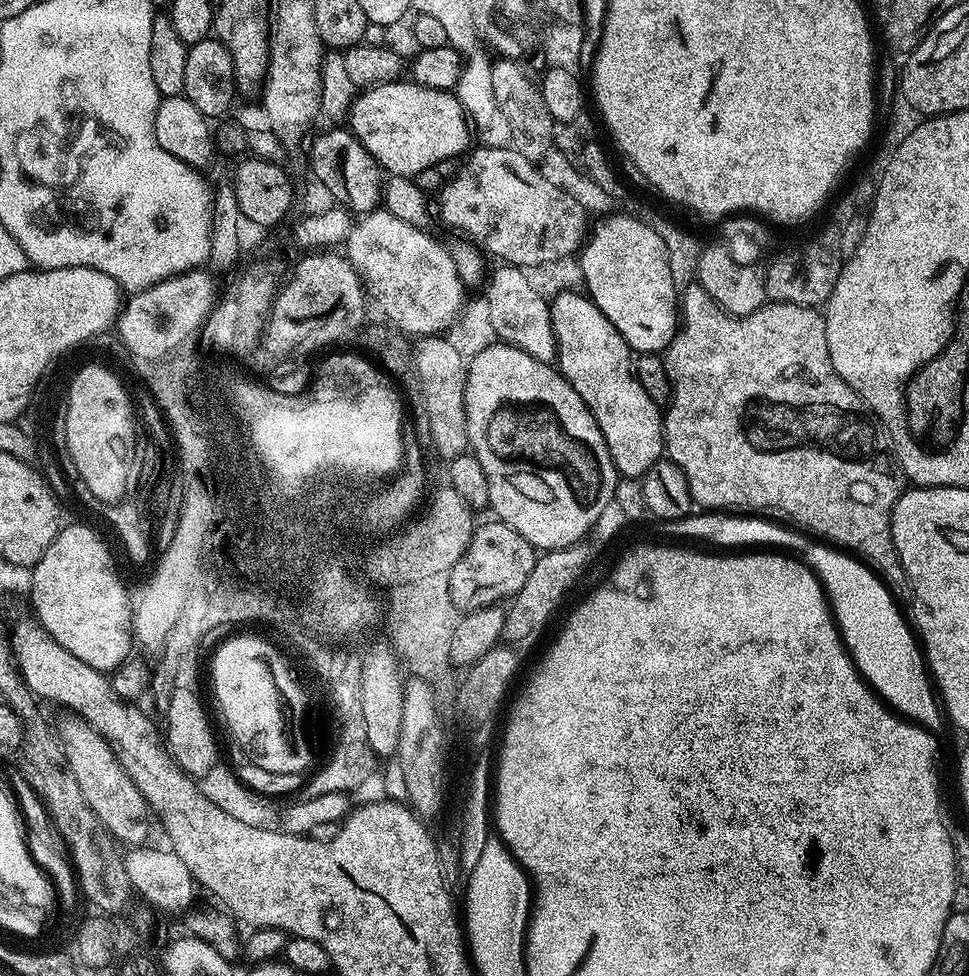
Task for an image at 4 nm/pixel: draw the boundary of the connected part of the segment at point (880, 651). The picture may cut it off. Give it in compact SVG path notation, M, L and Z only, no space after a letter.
M824 542L809 543L808 561L824 588L848 655L868 687L899 715L933 734L939 733L942 708L924 653L905 613L903 616L896 609L897 601L888 585L857 557Z

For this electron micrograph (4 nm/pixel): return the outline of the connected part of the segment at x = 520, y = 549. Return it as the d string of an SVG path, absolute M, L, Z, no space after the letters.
M499 522L491 523L484 524L481 528L479 525L473 531L465 552L450 570L448 600L456 603L460 610L490 608L507 601L515 596L518 590L522 590L526 578L530 578L530 570L534 570L534 562L538 555L537 549L533 548L530 542L526 542L526 538L522 538L522 534L518 534L518 530L514 530L510 525Z

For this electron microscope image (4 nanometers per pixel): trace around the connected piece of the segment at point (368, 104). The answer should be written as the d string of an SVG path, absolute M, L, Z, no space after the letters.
M415 82L404 83L377 84L361 91L350 109L350 131L370 150L382 169L393 176L416 178L419 172L451 156L463 157L469 151L470 120L455 91L443 92Z

